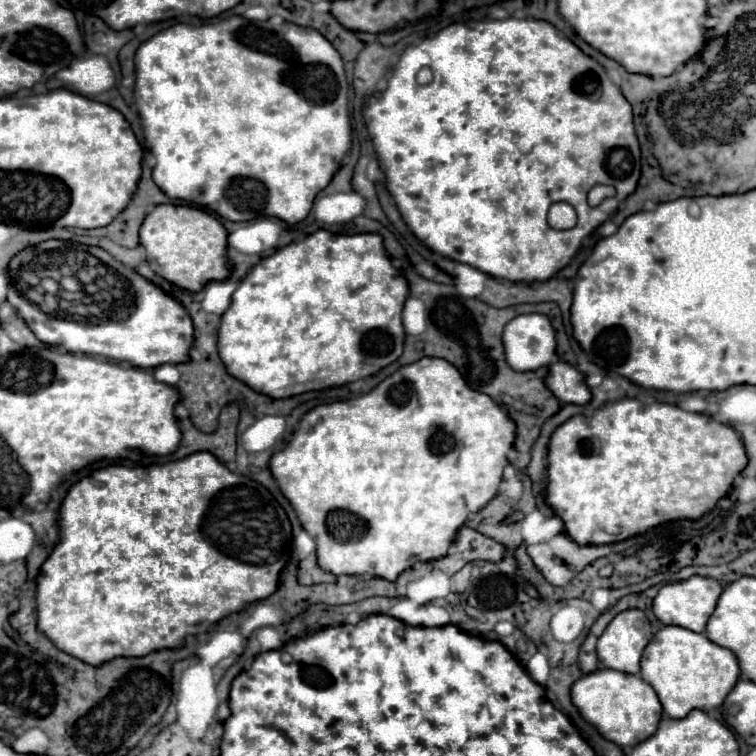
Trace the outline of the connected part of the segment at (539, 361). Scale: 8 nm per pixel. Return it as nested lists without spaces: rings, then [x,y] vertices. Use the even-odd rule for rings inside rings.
[[[531,313],[511,319],[503,329],[507,363],[515,371],[535,371],[551,363],[557,339],[547,315]]]

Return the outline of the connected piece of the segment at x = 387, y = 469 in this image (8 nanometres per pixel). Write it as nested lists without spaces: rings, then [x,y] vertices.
[[[423,357],[411,365],[405,365],[399,371],[395,371],[391,377],[381,381],[371,393],[365,393],[357,399],[339,401],[339,403],[331,403],[331,405],[319,405],[319,407],[311,409],[301,419],[291,441],[271,457],[269,469],[271,469],[273,477],[277,479],[283,495],[291,501],[305,531],[315,539],[317,559],[319,559],[319,567],[323,571],[329,571],[335,575],[365,575],[367,573],[371,577],[395,581],[405,569],[413,567],[415,563],[429,563],[429,561],[445,557],[449,545],[453,543],[453,537],[465,525],[469,515],[481,511],[497,495],[499,485],[503,481],[503,469],[509,465],[507,453],[513,449],[515,435],[517,435],[515,421],[489,395],[473,391],[465,383],[465,379],[461,377],[461,373],[455,365],[451,365],[449,361],[439,359],[439,357]]]

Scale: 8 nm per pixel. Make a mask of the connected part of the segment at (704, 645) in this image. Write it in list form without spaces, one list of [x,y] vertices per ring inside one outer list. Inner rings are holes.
[[[663,627],[641,657],[641,677],[655,689],[663,713],[669,717],[685,717],[689,709],[711,711],[721,707],[725,693],[737,685],[739,675],[741,669],[733,651],[713,645],[705,633],[693,633],[681,627]]]

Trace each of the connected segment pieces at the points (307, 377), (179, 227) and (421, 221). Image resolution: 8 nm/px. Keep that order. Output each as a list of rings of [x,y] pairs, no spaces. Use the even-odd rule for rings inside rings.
[[[319,229],[313,235],[305,237],[303,241],[295,241],[295,243],[275,251],[273,255],[265,257],[241,281],[239,289],[233,293],[231,307],[221,317],[219,355],[221,355],[223,363],[227,365],[229,375],[237,377],[239,381],[249,385],[251,389],[255,389],[259,393],[265,393],[265,395],[269,395],[273,399],[285,399],[285,397],[295,397],[295,395],[301,395],[301,393],[307,393],[307,391],[325,391],[325,389],[331,389],[331,387],[341,387],[341,385],[359,381],[363,377],[375,375],[377,371],[381,371],[383,367],[391,365],[393,361],[397,361],[401,357],[403,343],[405,343],[405,337],[407,337],[407,333],[403,329],[401,313],[403,313],[403,305],[405,305],[407,295],[409,295],[407,279],[403,277],[403,273],[399,269],[395,269],[391,265],[391,259],[387,257],[381,235],[377,235],[377,233],[335,235],[335,233],[329,233],[325,229]]]
[[[157,205],[143,221],[141,231],[139,231],[139,239],[141,245],[147,251],[147,261],[151,265],[151,269],[161,275],[163,279],[179,285],[181,289],[187,291],[201,291],[209,281],[223,281],[231,275],[231,271],[227,269],[227,229],[223,227],[223,223],[219,219],[215,219],[213,215],[197,209],[197,207],[189,207],[189,205]]]
[[[485,18],[483,20],[470,20],[469,23],[455,23],[445,29],[441,29],[435,37],[421,41],[415,47],[405,49],[401,55],[399,63],[393,69],[393,77],[389,79],[387,91],[375,99],[369,99],[369,107],[363,111],[369,135],[371,135],[371,121],[373,121],[373,147],[377,153],[377,159],[381,163],[381,169],[387,177],[387,189],[393,195],[403,221],[409,225],[409,229],[415,233],[419,241],[423,241],[427,247],[433,251],[441,253],[443,257],[449,257],[453,261],[461,261],[467,265],[473,265],[475,269],[481,269],[483,273],[497,277],[497,279],[507,279],[513,283],[535,283],[535,281],[547,281],[555,273],[559,273],[571,257],[579,251],[581,241],[595,231],[611,213],[617,211],[619,203],[625,201],[637,187],[639,173],[641,173],[641,155],[639,155],[639,143],[635,137],[633,129],[633,111],[629,101],[623,97],[621,89],[607,77],[605,69],[587,57],[573,41],[569,41],[559,29],[555,29],[547,21],[539,19],[509,19],[496,20]],[[421,67],[431,67],[433,71],[433,81],[429,85],[419,85],[415,75]],[[595,185],[613,185],[617,189],[617,195],[613,199],[605,199],[599,207],[591,207],[587,203],[587,193]],[[555,201],[565,201],[575,207],[577,211],[577,225],[575,229],[567,231],[557,231],[549,227],[547,223],[547,211]]]

